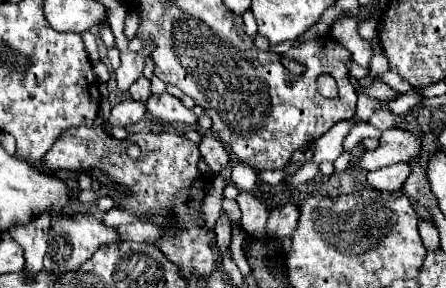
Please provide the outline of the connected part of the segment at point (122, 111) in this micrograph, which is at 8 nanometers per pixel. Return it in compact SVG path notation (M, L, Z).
M136 100L118 102L112 108L112 114L110 114L110 120L108 120L108 128L110 126L130 126L130 124L138 122L144 114L146 114L146 106L142 102L136 102Z

